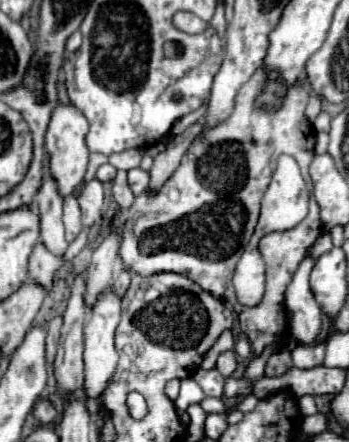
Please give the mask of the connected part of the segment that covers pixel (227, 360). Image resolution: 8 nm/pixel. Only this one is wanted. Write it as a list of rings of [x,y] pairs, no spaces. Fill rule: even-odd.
[[[226,350],[218,356],[218,362],[216,362],[216,370],[222,374],[222,376],[232,376],[234,370],[236,370],[236,352],[234,350]]]

